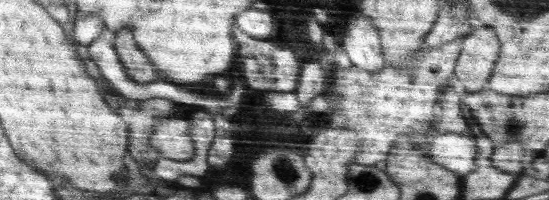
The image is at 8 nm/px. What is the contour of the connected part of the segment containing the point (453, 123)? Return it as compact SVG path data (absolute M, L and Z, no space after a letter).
M448 85L443 91L443 95L439 100L441 109L437 115L435 128L437 133L447 134L447 132L455 132L455 134L465 134L472 136L469 124L466 118L463 117L463 110L460 107L462 103L461 97L457 92Z

